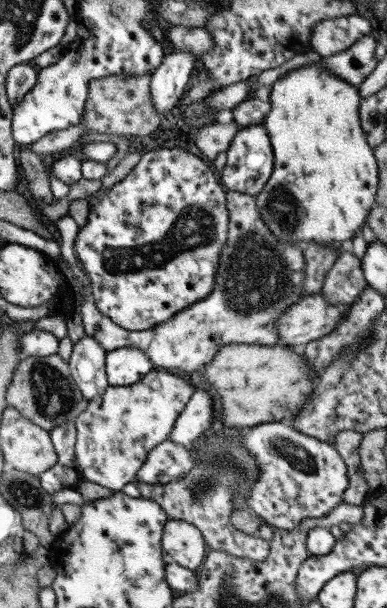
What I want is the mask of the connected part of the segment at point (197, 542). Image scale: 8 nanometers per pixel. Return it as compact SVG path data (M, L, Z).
M169 518L163 527L161 550L167 560L197 572L205 558L202 532L184 520Z

